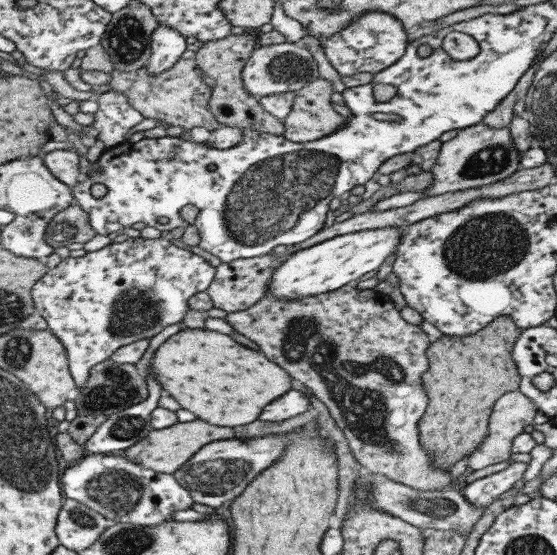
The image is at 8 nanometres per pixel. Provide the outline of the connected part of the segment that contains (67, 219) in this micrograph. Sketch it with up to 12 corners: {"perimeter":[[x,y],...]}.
{"perimeter":[[77,204],[55,213],[45,229],[52,248],[94,235]]}

